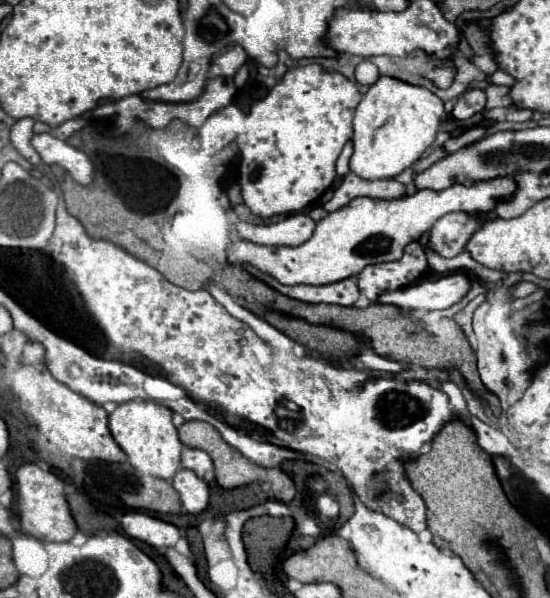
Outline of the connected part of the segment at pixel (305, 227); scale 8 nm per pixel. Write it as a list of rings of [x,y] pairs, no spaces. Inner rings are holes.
[[[291,214],[285,220],[263,226],[239,222],[237,232],[243,240],[261,246],[301,246],[313,236],[315,226],[315,220],[307,214]]]

